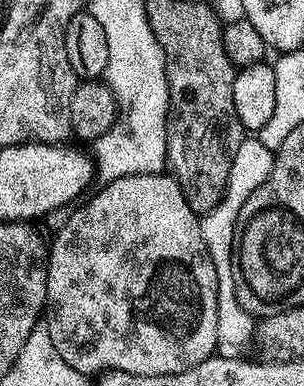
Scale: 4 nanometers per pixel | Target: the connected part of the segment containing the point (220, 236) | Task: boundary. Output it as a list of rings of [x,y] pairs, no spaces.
[[[260,138],[242,140],[235,158],[231,162],[231,170],[227,178],[225,193],[212,210],[200,217],[201,233],[209,247],[211,262],[217,275],[217,350],[218,356],[244,357],[245,352],[255,340],[255,318],[239,302],[235,294],[235,274],[233,273],[233,250],[237,239],[237,219],[239,210],[243,210],[243,202],[263,186],[263,182],[271,174],[274,149],[263,146]]]

